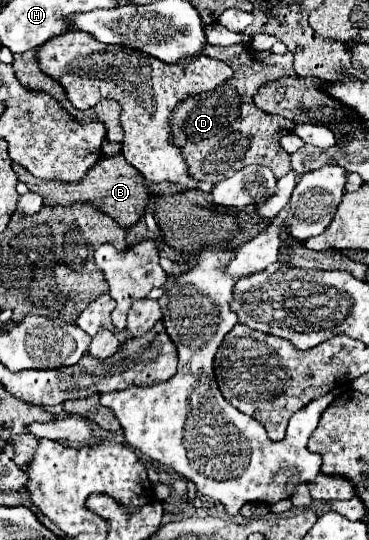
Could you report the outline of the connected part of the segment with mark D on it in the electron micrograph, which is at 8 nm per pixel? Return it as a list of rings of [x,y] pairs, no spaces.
[[[250,44],[238,46],[206,46],[206,56],[224,60],[232,66],[234,76],[226,84],[186,98],[182,106],[174,110],[172,118],[172,136],[174,142],[182,148],[188,170],[196,180],[218,184],[222,178],[242,170],[248,164],[268,166],[276,178],[282,178],[290,170],[290,156],[280,146],[282,132],[292,132],[294,122],[266,114],[254,106],[254,94],[262,82],[272,82],[284,76],[294,76],[292,54],[278,56],[274,52],[258,52]]]

